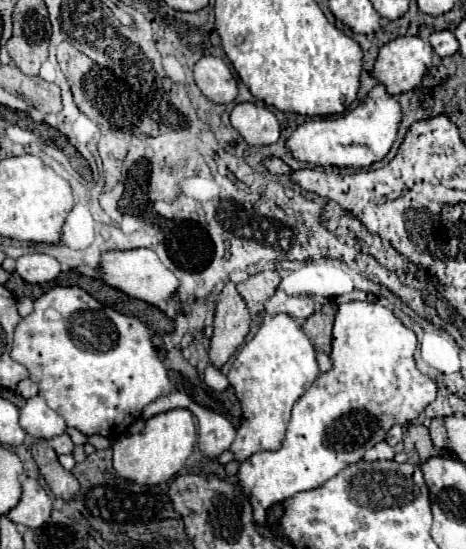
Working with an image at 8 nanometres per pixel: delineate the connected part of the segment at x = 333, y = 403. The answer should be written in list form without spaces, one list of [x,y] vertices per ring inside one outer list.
[[[346,302],[336,312],[334,334],[332,334],[332,368],[322,372],[314,384],[296,400],[292,408],[292,418],[288,422],[288,432],[280,450],[256,452],[244,460],[238,468],[238,480],[242,492],[248,496],[254,520],[258,524],[266,522],[266,510],[302,490],[314,490],[336,476],[346,466],[362,460],[362,448],[370,450],[374,444],[382,442],[386,432],[394,424],[408,424],[418,418],[424,408],[436,398],[436,384],[418,372],[414,364],[416,334],[406,328],[388,308],[372,302]]]

